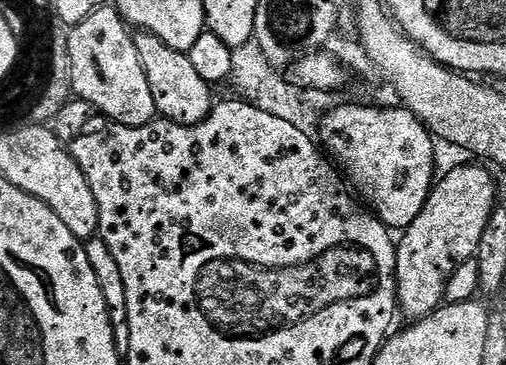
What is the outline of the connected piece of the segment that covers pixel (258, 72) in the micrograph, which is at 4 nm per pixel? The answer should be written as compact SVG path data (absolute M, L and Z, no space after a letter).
M253 39L232 51L232 82L235 82L241 95L254 99L267 112L274 112L276 118L289 122L301 130L308 138L319 141L321 139L321 113L317 106L322 100L319 93L307 94L306 90L298 87L293 81L286 79L283 73L274 69L268 58L260 50L258 40Z

